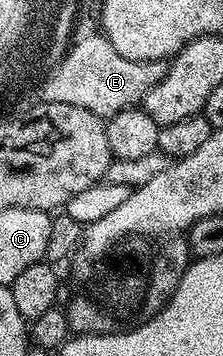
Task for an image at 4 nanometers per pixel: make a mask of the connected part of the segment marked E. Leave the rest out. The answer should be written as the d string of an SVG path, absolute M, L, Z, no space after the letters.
M102 34L87 36L67 48L55 68L48 73L40 88L42 103L81 106L89 114L110 118L121 110L142 105L145 94L161 82L167 73L167 60L129 60L121 58L117 50Z

